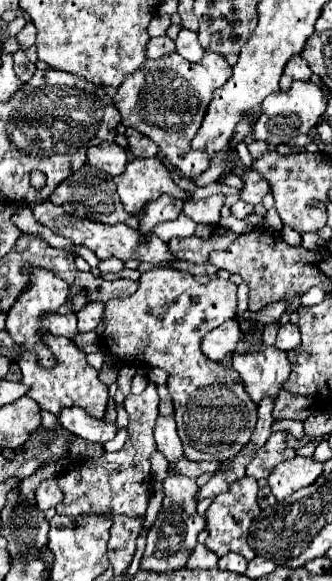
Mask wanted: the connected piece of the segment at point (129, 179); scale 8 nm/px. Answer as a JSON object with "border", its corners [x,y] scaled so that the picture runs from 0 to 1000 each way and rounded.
{"border":[[[479,270],[401,274],[383,281],[383,291],[346,305],[346,318],[377,363],[395,370],[419,367],[443,349],[467,346],[491,332],[527,343],[575,339],[569,329],[527,318],[515,294]]]}

